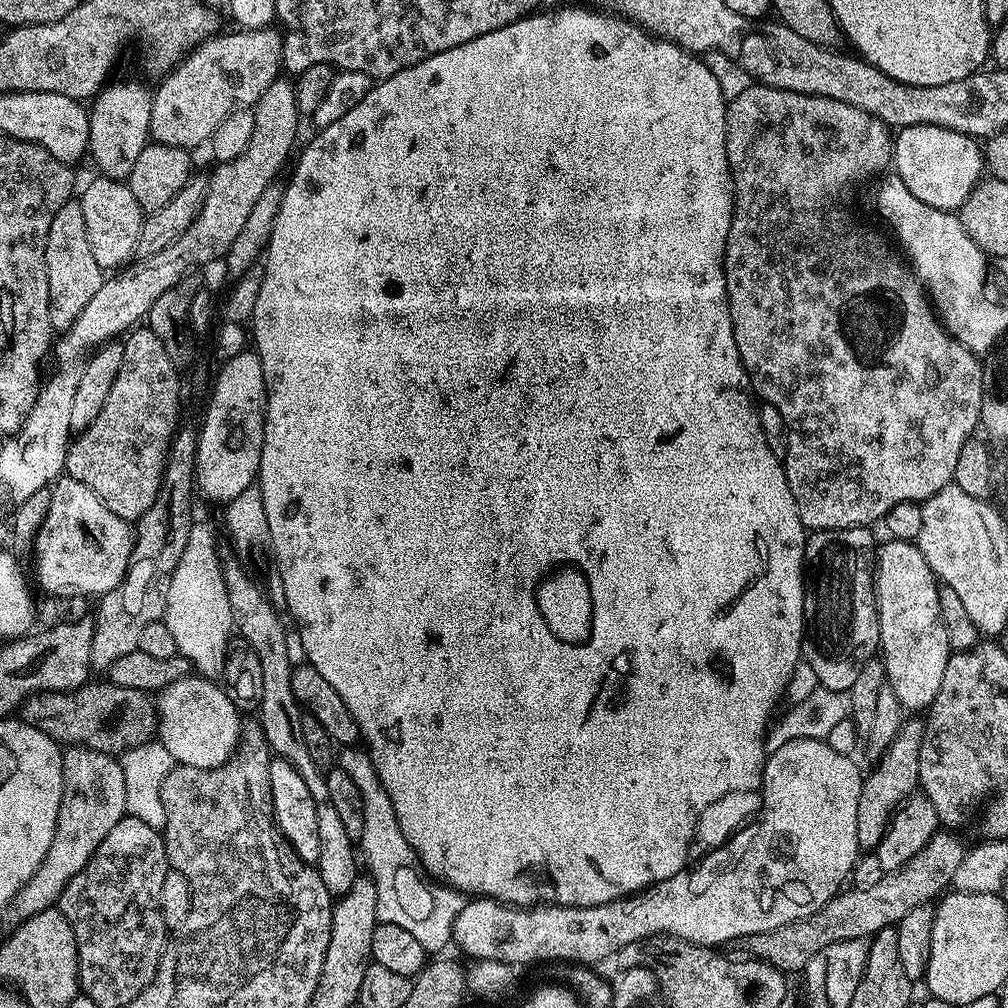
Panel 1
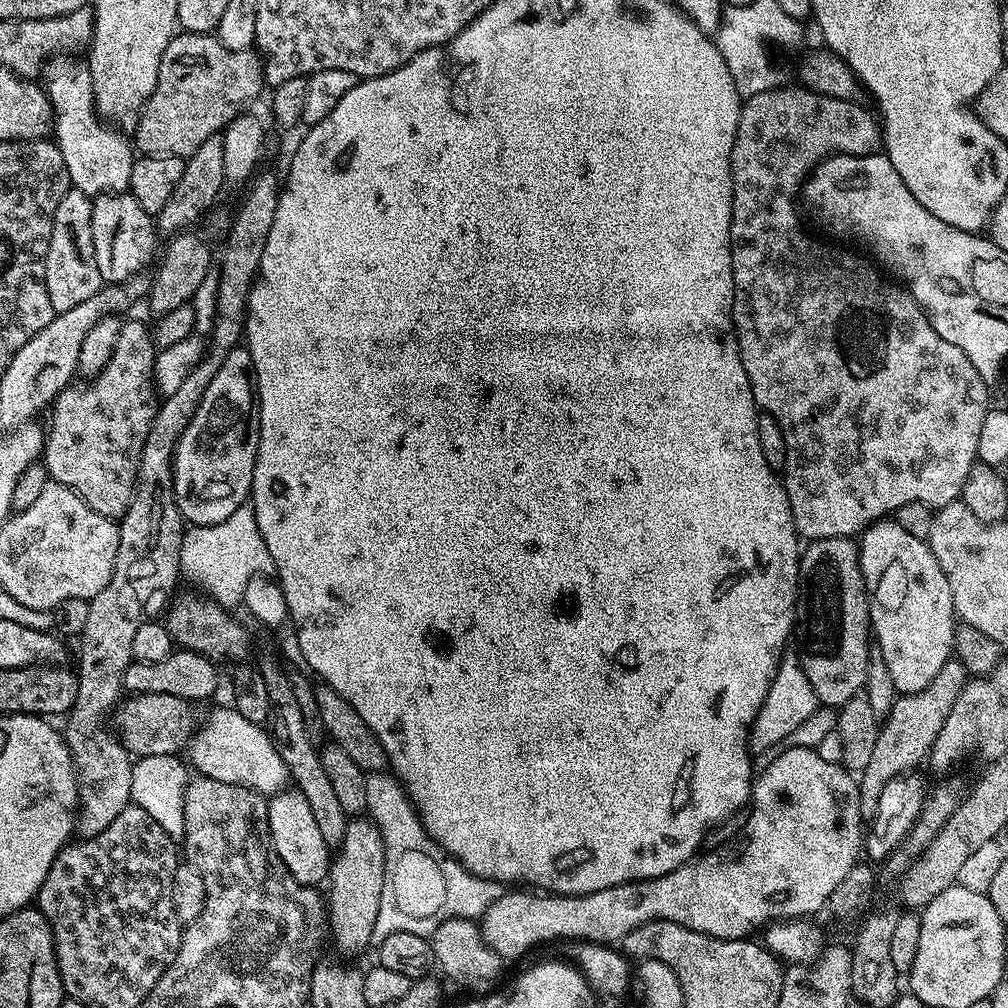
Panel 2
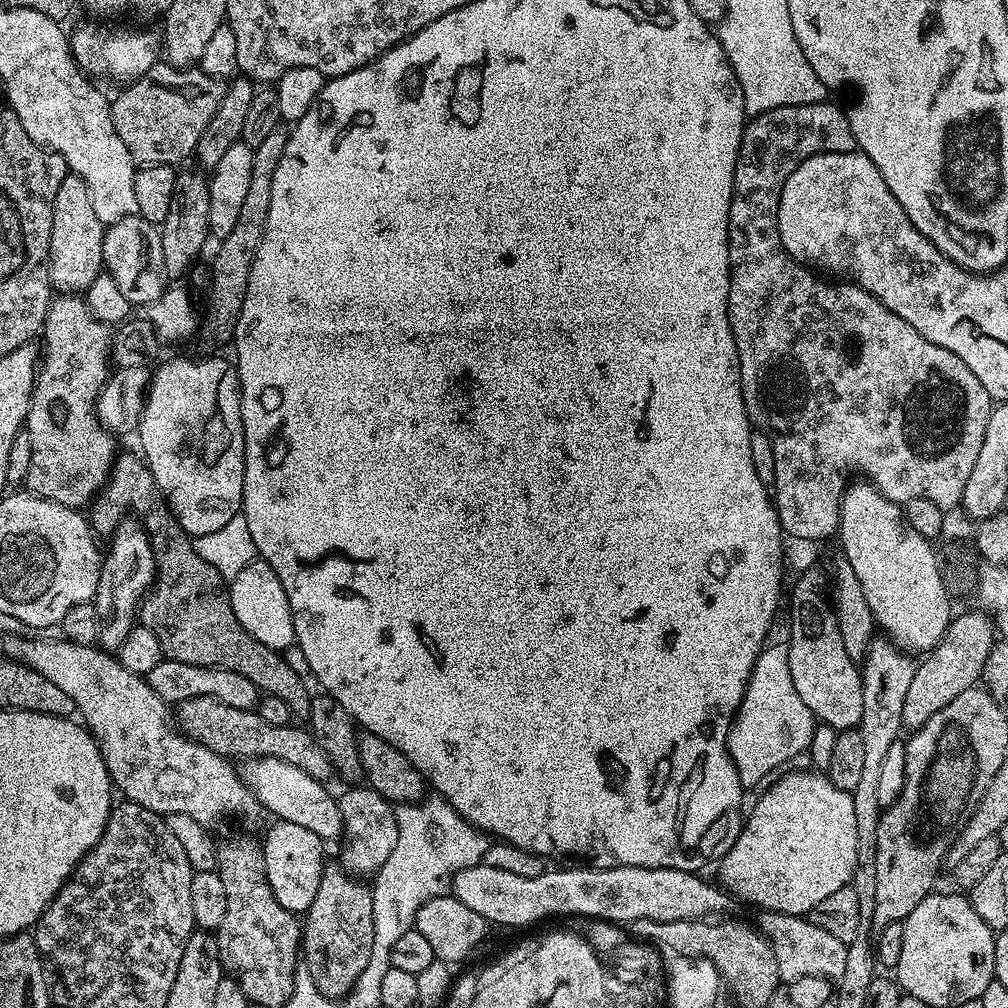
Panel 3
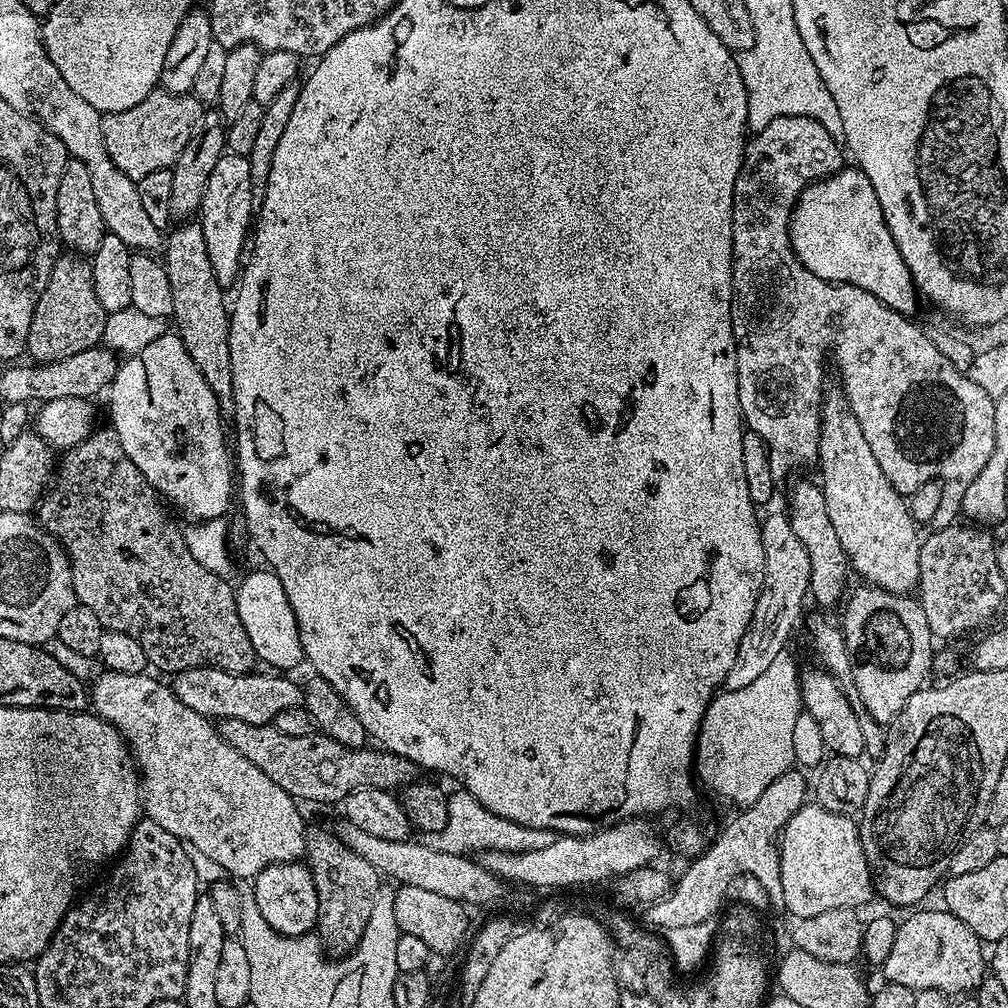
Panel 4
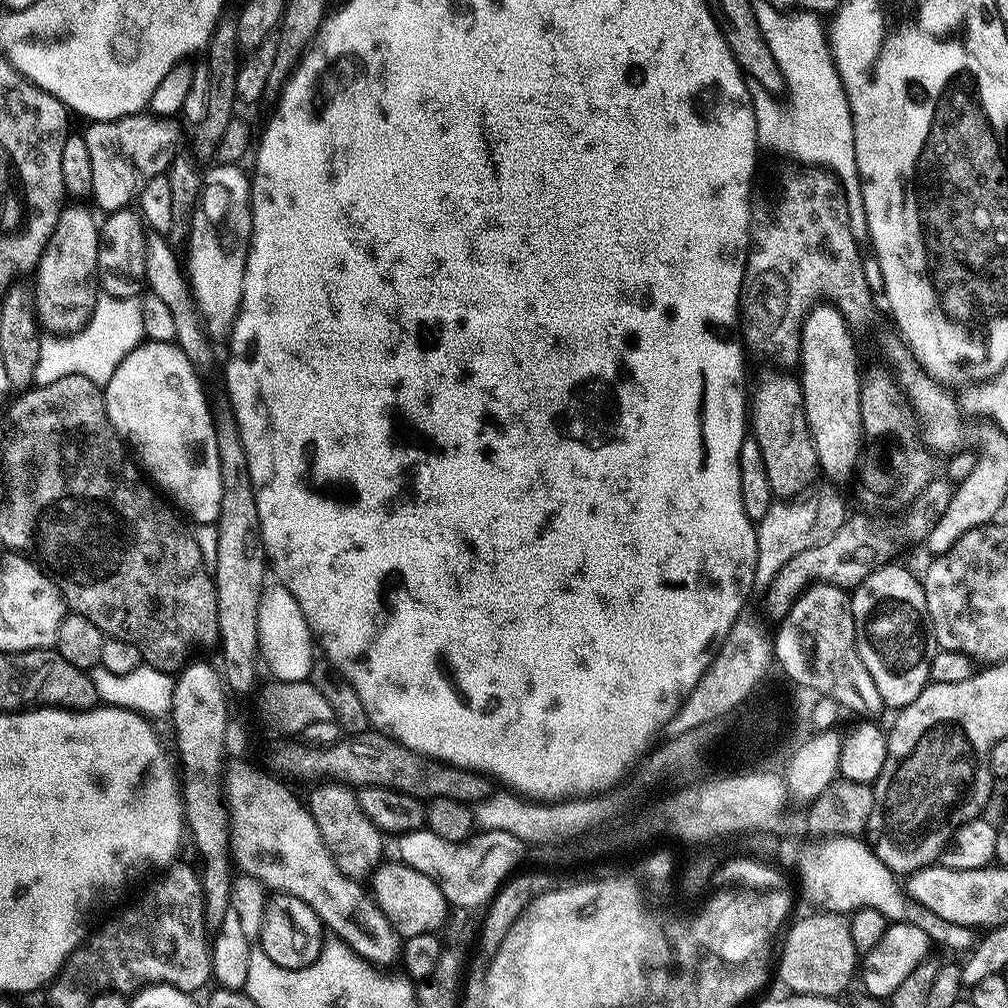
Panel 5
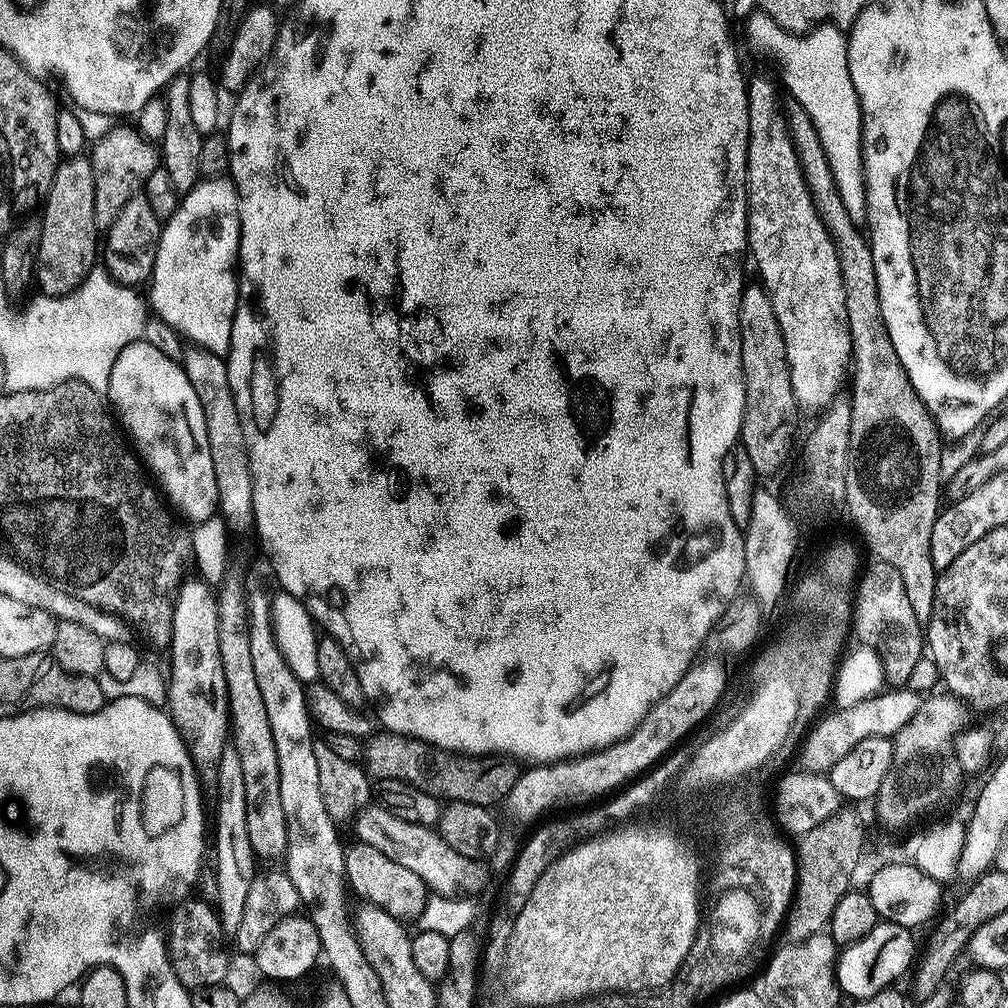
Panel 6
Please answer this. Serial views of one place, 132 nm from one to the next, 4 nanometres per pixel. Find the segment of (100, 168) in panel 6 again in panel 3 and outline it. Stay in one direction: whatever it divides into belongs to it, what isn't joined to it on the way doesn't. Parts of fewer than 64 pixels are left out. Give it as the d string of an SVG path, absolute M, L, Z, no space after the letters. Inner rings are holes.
M158 62L146 70L137 80L131 81L128 88L117 100L111 101L114 130L118 130L118 138L126 142L126 150L130 150L137 165L171 164L179 165L195 153L198 138L202 138L202 130L206 130L210 118L214 118L214 110L218 110L218 102L222 102L225 85L210 74L200 71L199 67L176 67L169 62Z

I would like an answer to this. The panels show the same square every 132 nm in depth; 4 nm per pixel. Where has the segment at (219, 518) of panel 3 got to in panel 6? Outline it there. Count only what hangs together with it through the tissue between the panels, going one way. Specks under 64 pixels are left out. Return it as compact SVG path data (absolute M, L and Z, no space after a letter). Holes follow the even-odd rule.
M142 338L135 340L126 346L126 350L122 350L122 354L118 354L110 370L106 400L119 427L130 437L143 467L154 480L156 475L155 483L162 489L167 503L185 521L192 520L193 525L217 515L220 495L218 482L214 478L214 462L210 458L210 442L206 438L206 418L202 418L198 394L194 394L194 386L190 386L190 378L186 378L183 367L177 361L166 358L162 350L154 350L154 346Z

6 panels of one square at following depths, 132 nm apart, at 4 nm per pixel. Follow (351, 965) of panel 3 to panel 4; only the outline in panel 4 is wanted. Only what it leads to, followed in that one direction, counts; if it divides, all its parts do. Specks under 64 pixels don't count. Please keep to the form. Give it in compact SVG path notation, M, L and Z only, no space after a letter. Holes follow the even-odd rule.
M309 827L305 831L304 856L314 878L314 890L318 894L315 931L329 953L347 954L358 946L366 930L366 922L370 922L378 890L382 887L382 877L374 870L374 866L370 866L370 862L366 862L366 858L358 858L350 846L342 843L331 827Z

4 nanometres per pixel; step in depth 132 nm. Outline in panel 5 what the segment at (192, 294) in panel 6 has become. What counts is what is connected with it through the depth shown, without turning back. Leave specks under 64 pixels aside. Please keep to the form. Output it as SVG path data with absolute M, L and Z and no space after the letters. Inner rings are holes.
M217 163L216 168L212 168L209 172L205 171L202 176L202 187L200 190L200 203L198 205L199 215L204 215L204 224L208 227L208 236L196 236L192 240L192 257L186 260L186 275L190 281L193 299L198 316L202 321L203 327L213 341L227 341L232 335L232 327L236 325L236 316L240 312L240 303L242 302L242 294L244 293L244 271L246 270L246 262L248 261L248 246L252 238L252 186L250 183L249 173L243 172L243 167L234 164Z

